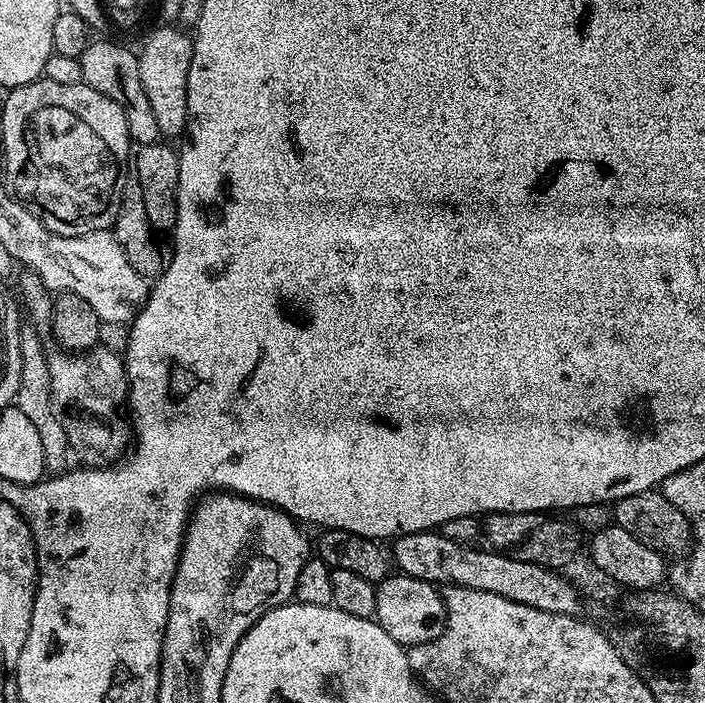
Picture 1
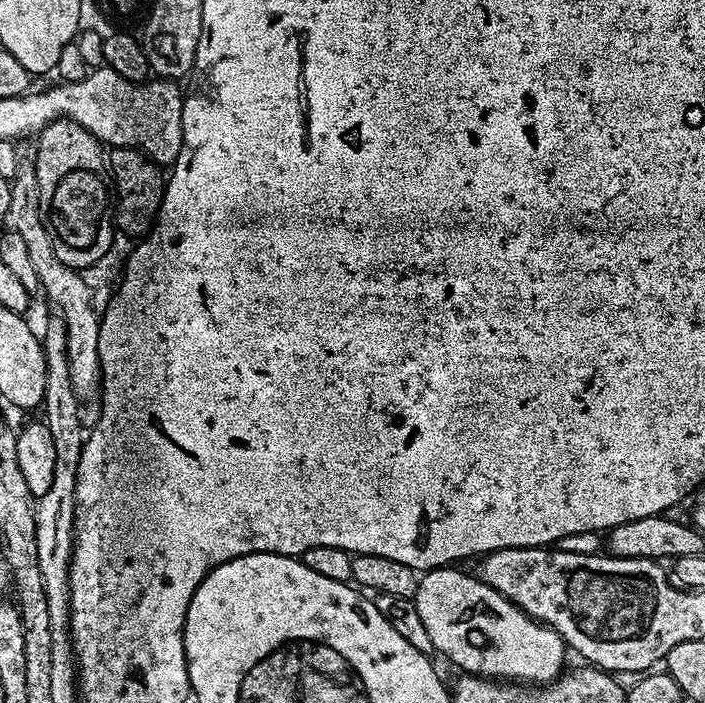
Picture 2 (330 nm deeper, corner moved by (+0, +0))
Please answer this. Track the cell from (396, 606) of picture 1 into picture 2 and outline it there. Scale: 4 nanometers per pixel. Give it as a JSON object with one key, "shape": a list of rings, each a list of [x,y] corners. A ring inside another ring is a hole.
{"shape":[[[459,567],[429,568],[416,581],[414,603],[418,618],[426,625],[433,649],[441,652],[461,673],[486,676],[501,682],[519,682],[525,686],[547,686],[565,671],[564,639],[553,628],[531,620],[518,606],[514,606],[498,590],[494,590],[479,575],[459,572]]]}

